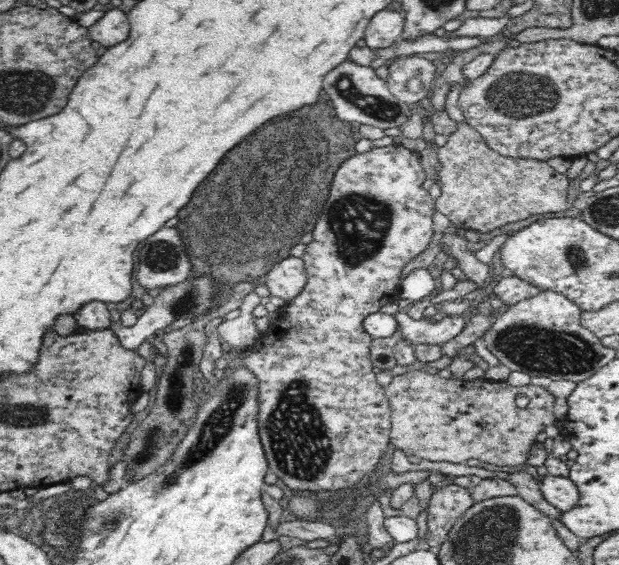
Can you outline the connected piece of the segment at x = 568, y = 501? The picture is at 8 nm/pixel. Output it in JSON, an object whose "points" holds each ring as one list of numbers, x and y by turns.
{"points":[[549,474,542,477,536,475,536,477,541,484,541,493,545,500,557,510,564,513,577,504,579,490,569,477]]}

